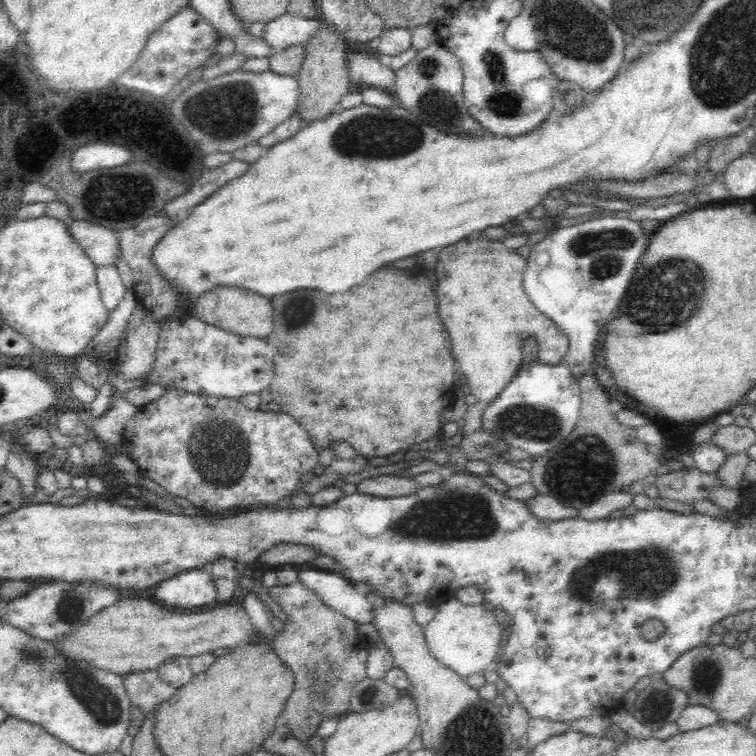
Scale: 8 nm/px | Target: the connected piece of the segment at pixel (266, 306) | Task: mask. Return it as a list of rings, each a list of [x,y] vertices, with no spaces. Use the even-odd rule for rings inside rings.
[[[216,288],[202,297],[198,297],[193,304],[191,314],[226,332],[242,335],[242,337],[252,337],[267,340],[268,335],[273,331],[273,307],[270,306],[271,300],[262,296],[254,296],[248,290],[242,288]]]

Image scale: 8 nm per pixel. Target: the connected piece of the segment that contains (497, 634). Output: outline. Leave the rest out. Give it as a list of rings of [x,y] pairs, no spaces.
[[[456,598],[448,600],[439,605],[434,618],[423,629],[426,644],[433,656],[436,657],[437,662],[456,672],[462,678],[471,674],[484,674],[502,653],[500,648],[502,648],[502,630],[504,627],[497,621],[495,614],[486,604],[467,605]]]

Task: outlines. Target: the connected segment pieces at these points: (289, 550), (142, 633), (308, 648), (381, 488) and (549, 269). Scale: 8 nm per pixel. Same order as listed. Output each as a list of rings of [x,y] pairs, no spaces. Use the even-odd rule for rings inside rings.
[[[280,542],[265,550],[258,560],[262,564],[283,565],[291,564],[300,567],[302,564],[313,562],[320,556],[324,556],[319,550],[307,544],[294,544],[293,542]]]
[[[145,598],[122,599],[115,605],[107,606],[96,613],[87,623],[74,627],[71,633],[61,642],[54,642],[61,647],[68,658],[86,660],[96,668],[102,668],[119,675],[127,675],[145,670],[157,670],[165,660],[174,657],[193,657],[215,652],[220,648],[236,648],[236,646],[262,641],[258,630],[254,630],[251,618],[238,600],[220,603],[218,607],[200,612],[172,612]]]
[[[300,581],[286,586],[276,585],[270,590],[270,596],[274,598],[272,605],[276,606],[281,616],[286,618],[285,630],[275,636],[273,649],[294,675],[292,694],[288,697],[284,710],[281,712],[280,723],[292,731],[292,735],[308,746],[309,737],[314,735],[322,718],[326,716],[342,716],[349,711],[351,690],[357,682],[367,677],[367,658],[369,641],[361,638],[356,633],[355,621],[346,618],[342,613],[330,609],[322,603],[316,593],[302,585]]]
[[[382,475],[362,480],[357,485],[360,493],[390,498],[417,493],[421,486],[414,477]]]
[[[606,217],[594,218],[573,226],[554,228],[542,240],[529,246],[530,256],[526,262],[522,282],[526,290],[525,294],[530,301],[534,302],[533,305],[550,320],[554,320],[554,324],[562,330],[562,334],[568,337],[569,344],[565,359],[575,364],[574,376],[579,378],[584,371],[592,368],[594,348],[600,338],[600,332],[614,318],[616,308],[632,282],[639,259],[647,248],[647,242],[648,236],[644,235],[638,221]]]

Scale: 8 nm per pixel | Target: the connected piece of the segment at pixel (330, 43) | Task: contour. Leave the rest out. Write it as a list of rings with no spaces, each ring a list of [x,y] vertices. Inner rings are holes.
[[[321,20],[320,28],[309,43],[304,47],[306,48],[305,59],[297,74],[300,94],[296,114],[300,116],[303,124],[323,119],[337,112],[340,101],[349,93],[351,85],[348,80],[348,69],[346,69],[346,40],[343,36],[330,26],[326,26]]]

